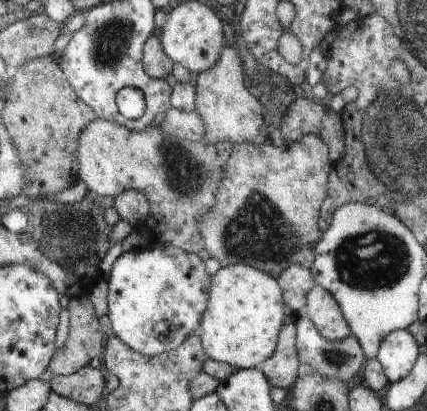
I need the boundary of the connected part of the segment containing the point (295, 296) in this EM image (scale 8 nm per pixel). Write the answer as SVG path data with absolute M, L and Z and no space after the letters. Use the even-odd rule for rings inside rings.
M299 264L290 265L276 279L284 288L285 303L288 304L293 316L300 315L306 306L306 295L316 284L310 269Z

